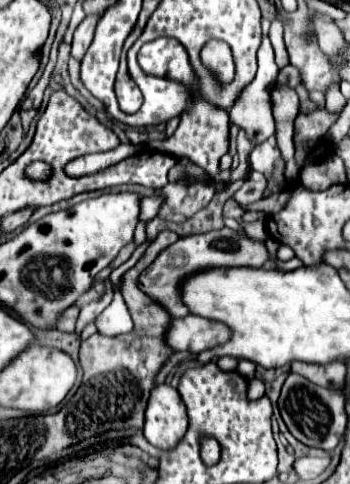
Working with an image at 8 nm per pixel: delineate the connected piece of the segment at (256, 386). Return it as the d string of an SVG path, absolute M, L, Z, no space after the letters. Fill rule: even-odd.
M255 377L249 380L248 399L256 400L265 395L265 383L263 380Z

